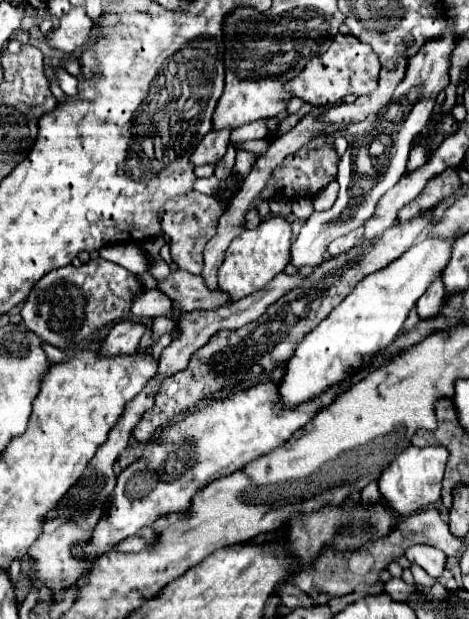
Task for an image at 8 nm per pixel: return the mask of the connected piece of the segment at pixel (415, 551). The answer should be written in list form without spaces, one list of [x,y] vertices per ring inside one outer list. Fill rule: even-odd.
[[[419,544],[419,546],[411,546],[407,550],[407,560],[411,564],[417,564],[421,566],[429,576],[433,578],[439,578],[445,570],[445,562],[447,562],[447,556],[433,548],[433,546],[427,546],[427,544]]]

